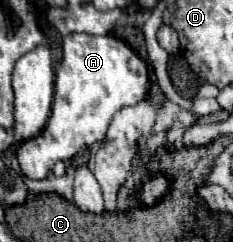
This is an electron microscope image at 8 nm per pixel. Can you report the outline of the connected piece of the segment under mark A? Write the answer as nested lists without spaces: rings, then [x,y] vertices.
[[[67,34],[63,38],[63,60],[55,78],[55,100],[49,122],[37,138],[17,146],[23,176],[45,180],[57,160],[69,160],[91,144],[101,142],[117,110],[145,100],[149,89],[147,66],[145,62],[129,66],[132,56],[133,50],[113,36]]]

